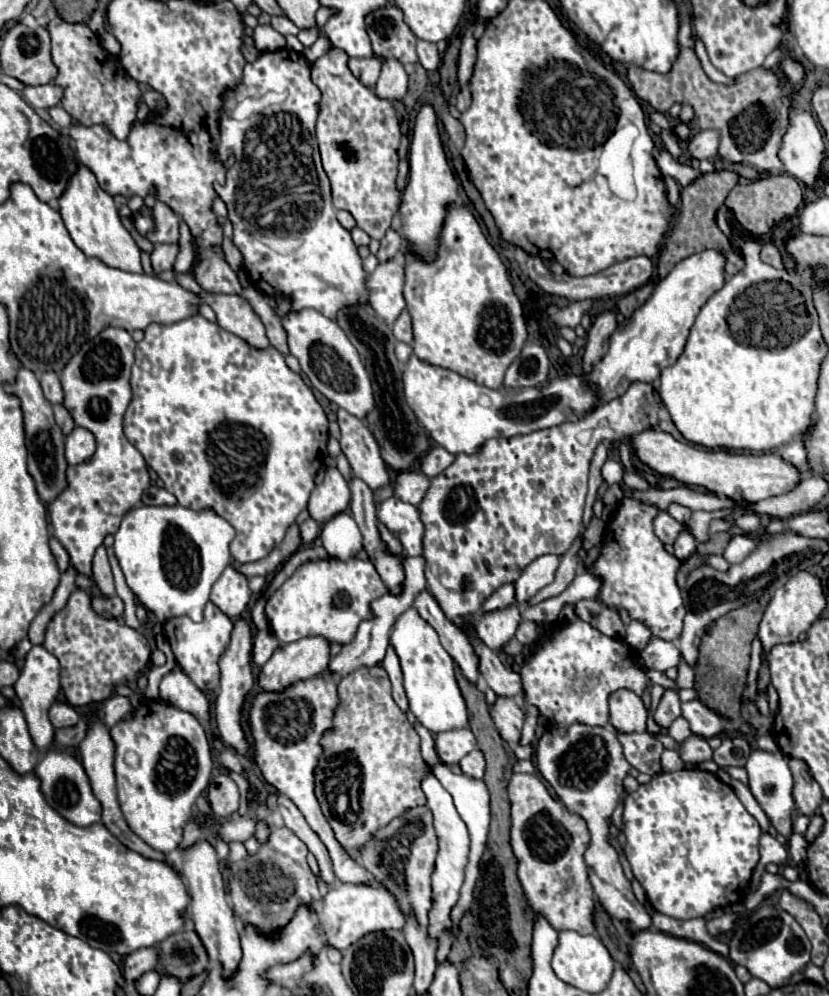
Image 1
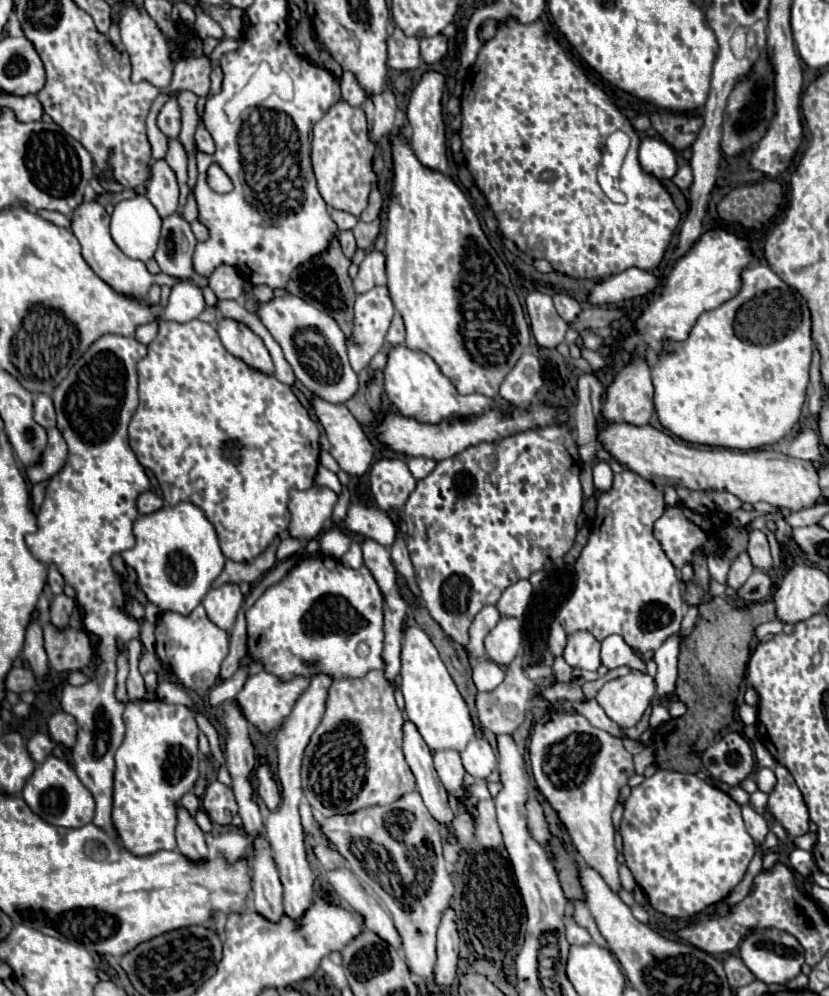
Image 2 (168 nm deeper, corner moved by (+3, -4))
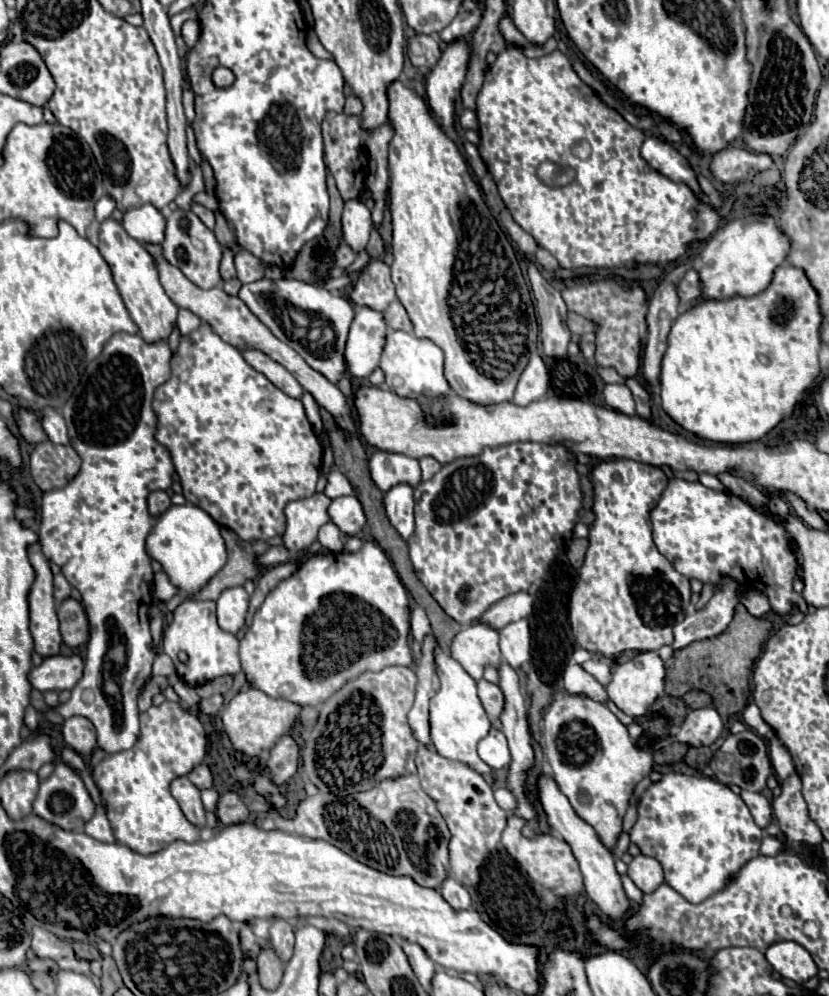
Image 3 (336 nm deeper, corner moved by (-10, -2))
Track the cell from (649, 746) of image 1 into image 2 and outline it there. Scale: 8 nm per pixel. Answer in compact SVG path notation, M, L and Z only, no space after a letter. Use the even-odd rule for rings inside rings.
M579 700L579 702L563 702L563 704L575 708L577 712L581 712L593 726L597 726L597 728L601 728L601 730L605 730L605 732L609 732L609 734L613 734L617 738L627 738L623 734L623 730L613 720L607 718L603 708L595 700Z

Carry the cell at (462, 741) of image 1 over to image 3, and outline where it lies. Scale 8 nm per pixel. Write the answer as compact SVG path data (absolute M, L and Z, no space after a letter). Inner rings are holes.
M420 746L416 752L416 770L422 790L436 802L438 812L450 828L450 874L464 886L476 886L480 880L480 864L500 844L500 834L506 826L506 812L496 804L492 786L466 764L446 760L432 748Z

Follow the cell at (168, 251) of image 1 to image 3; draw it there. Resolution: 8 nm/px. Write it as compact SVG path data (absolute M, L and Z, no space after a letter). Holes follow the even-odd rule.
M174 210L166 216L166 236L162 240L164 258L182 270L182 274L192 280L198 288L214 288L222 284L222 278L218 280L218 264L222 260L222 246L218 244L214 232L202 224L202 220L194 212Z

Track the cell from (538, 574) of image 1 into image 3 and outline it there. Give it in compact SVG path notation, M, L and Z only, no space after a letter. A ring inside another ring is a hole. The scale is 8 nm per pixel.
M518 592L502 598L498 604L492 604L480 618L480 624L486 624L494 630L502 630L506 624L522 620L532 612L532 596L528 592Z

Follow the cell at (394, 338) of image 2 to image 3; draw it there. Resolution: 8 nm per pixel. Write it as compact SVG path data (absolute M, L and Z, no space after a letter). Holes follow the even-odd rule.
M394 300L394 302L386 308L386 312L384 312L384 320L386 320L388 328L404 330L404 332L412 332L412 322L410 322L410 318L408 318L404 306L402 306L398 300Z

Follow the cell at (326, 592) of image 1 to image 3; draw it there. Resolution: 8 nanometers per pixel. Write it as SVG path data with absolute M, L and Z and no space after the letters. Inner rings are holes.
M366 542L358 552L322 552L308 558L294 576L282 580L254 614L250 630L240 640L240 664L246 682L270 698L284 698L298 706L320 706L342 684L364 672L380 672L386 666L412 666L408 646L410 608L408 592L400 582L384 550Z

